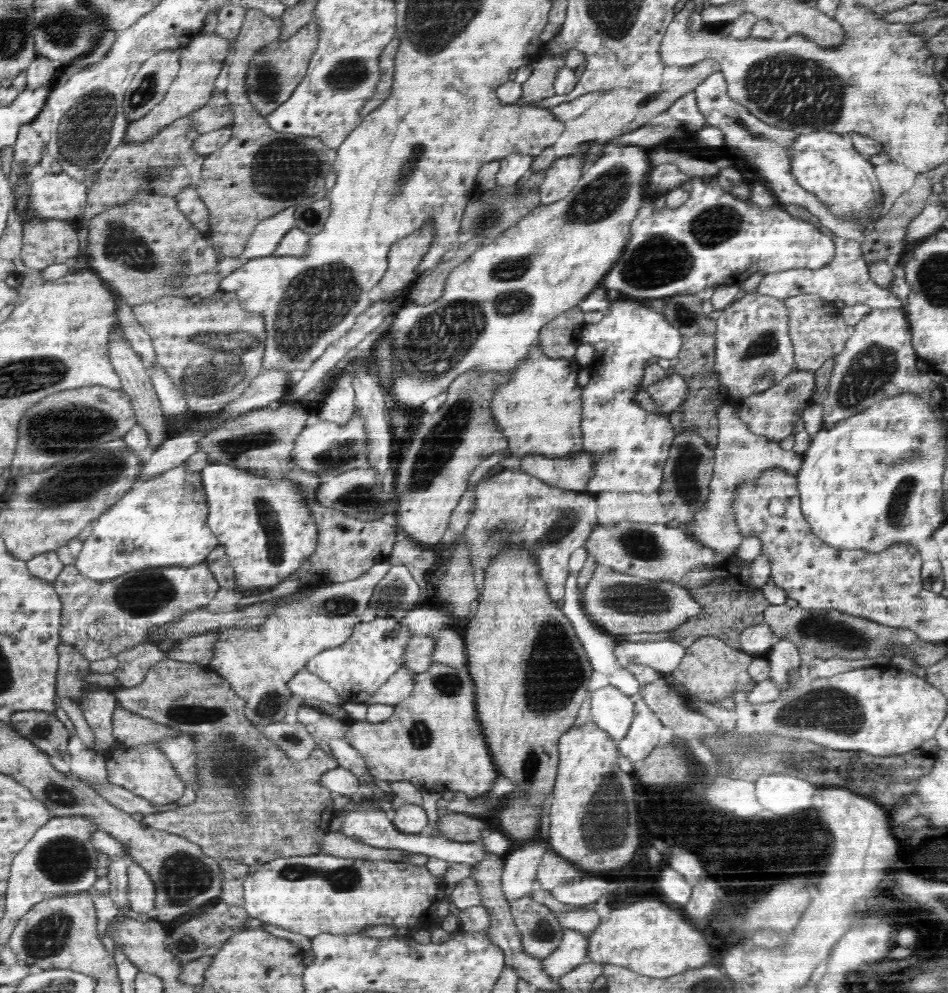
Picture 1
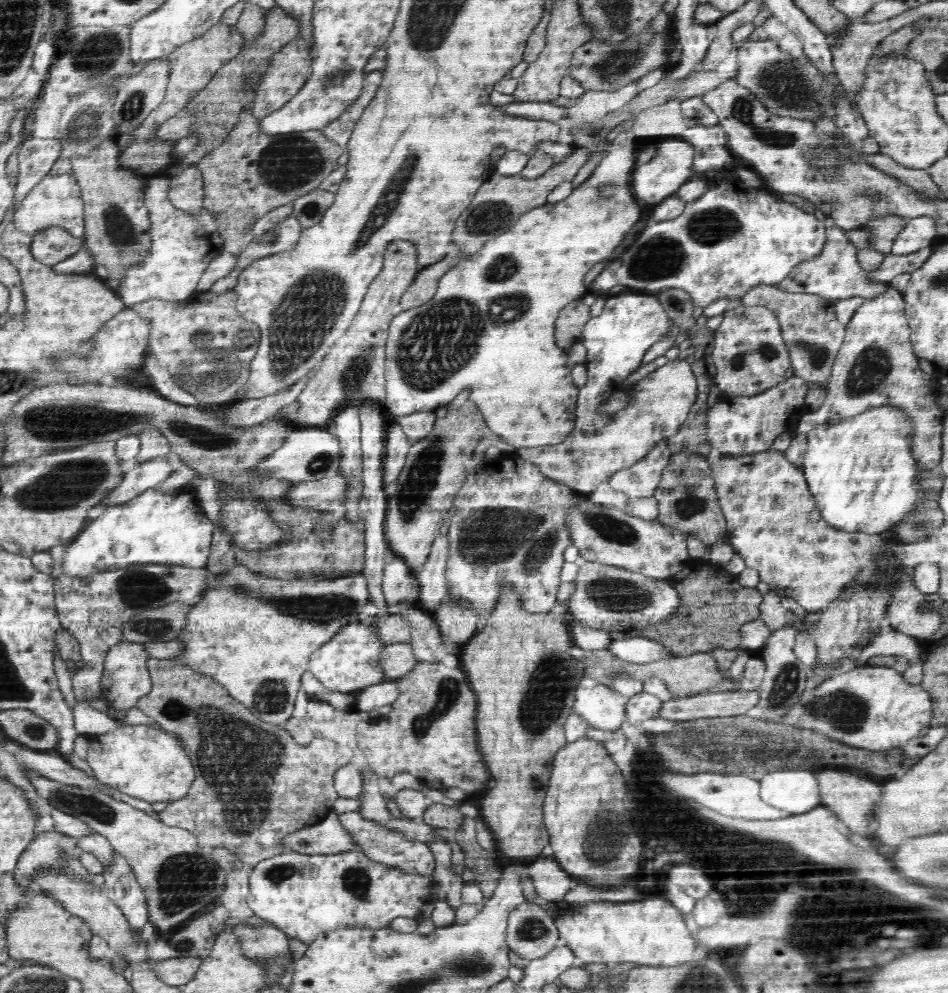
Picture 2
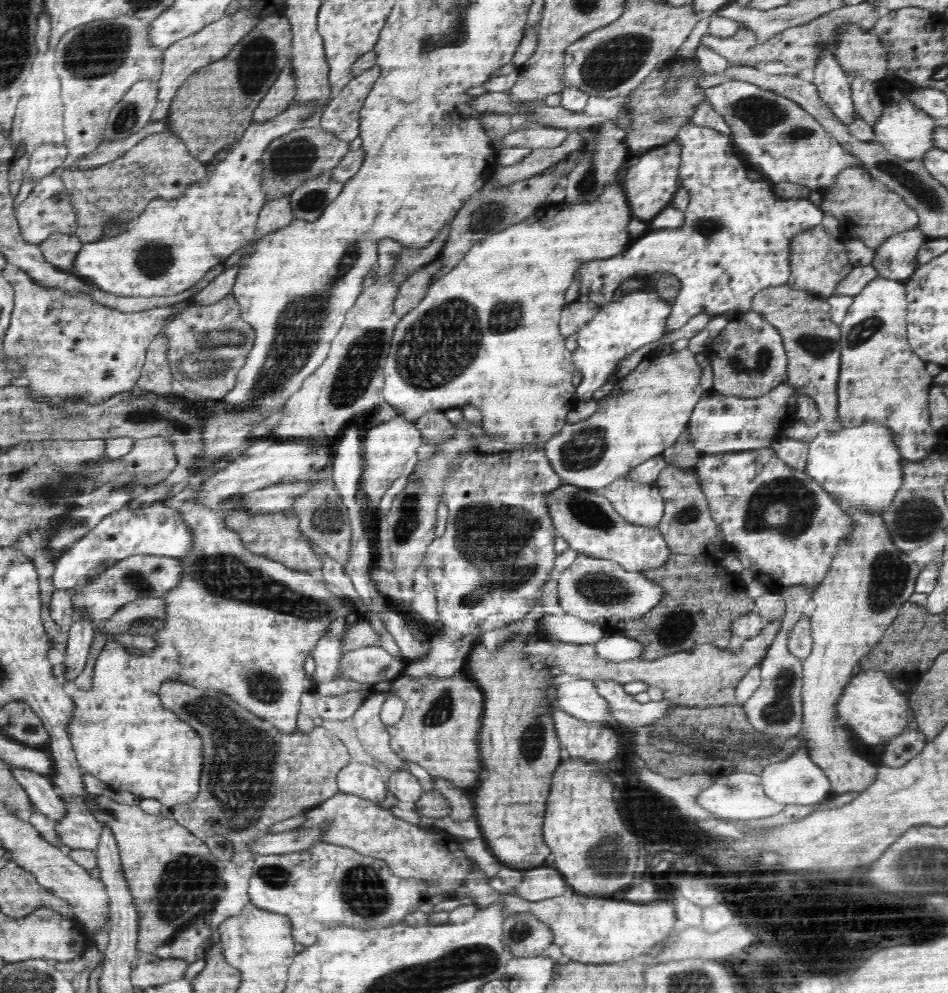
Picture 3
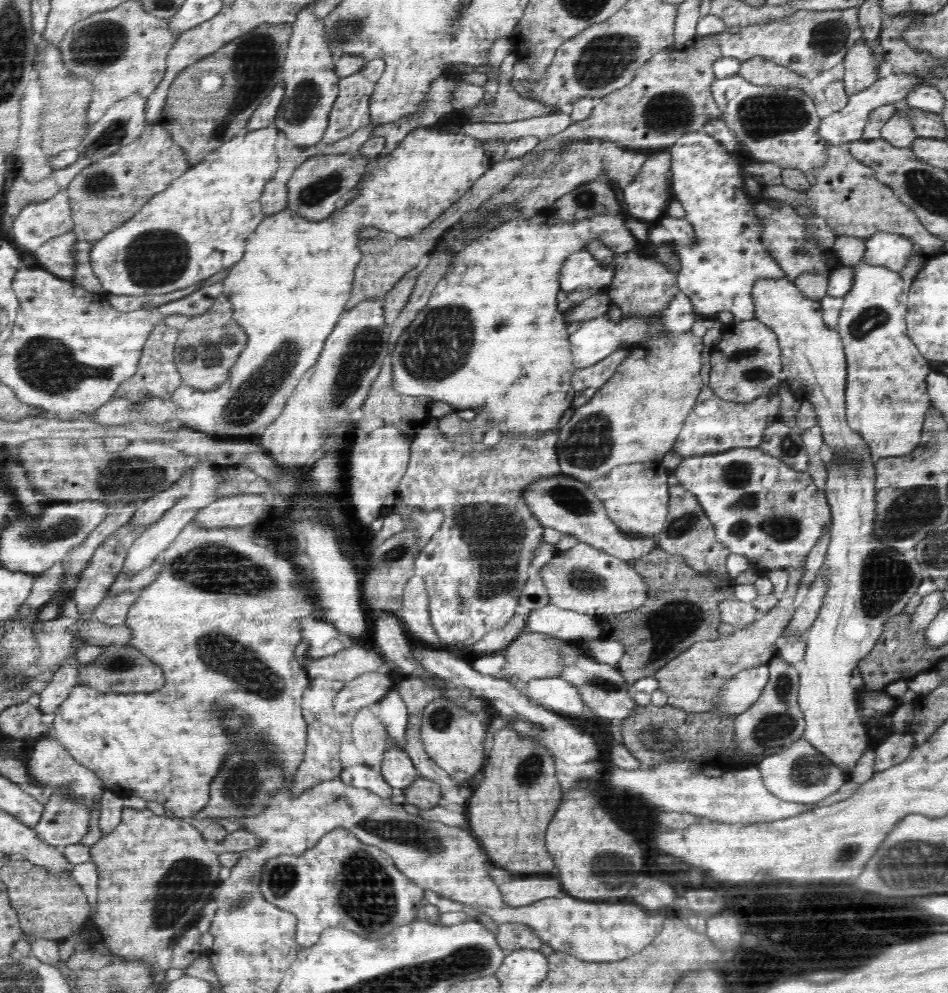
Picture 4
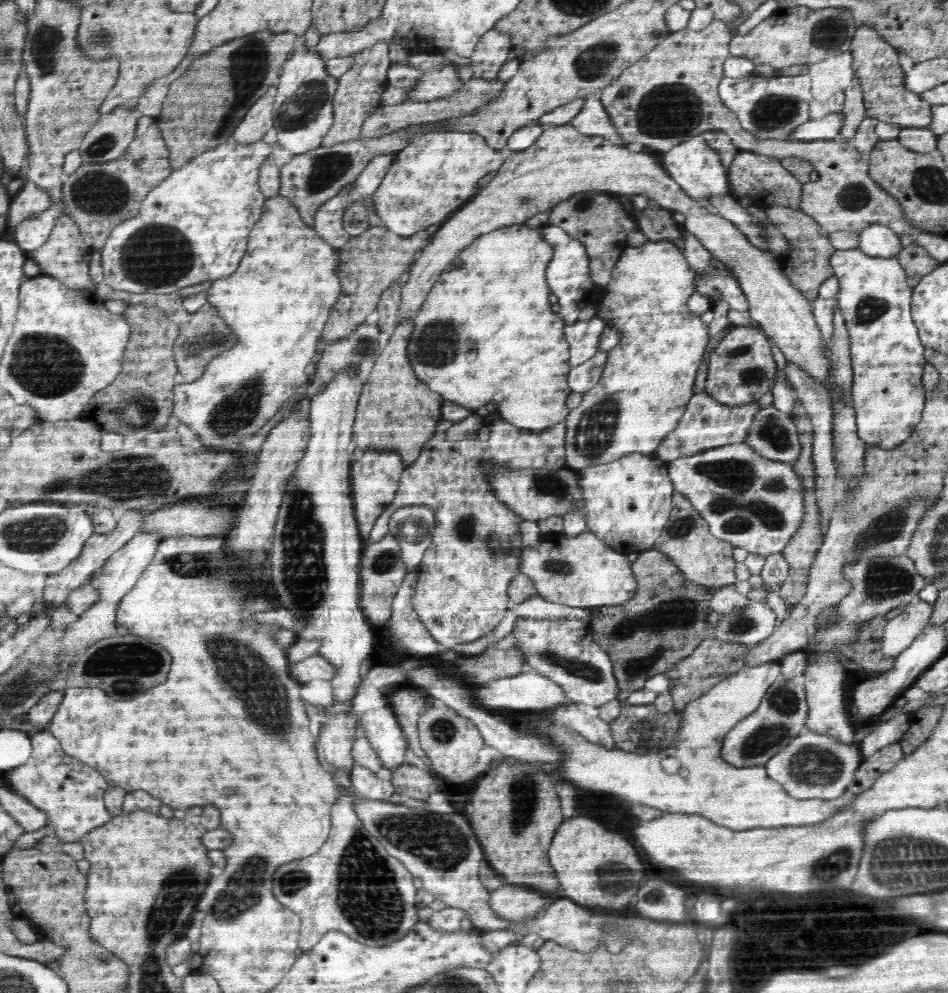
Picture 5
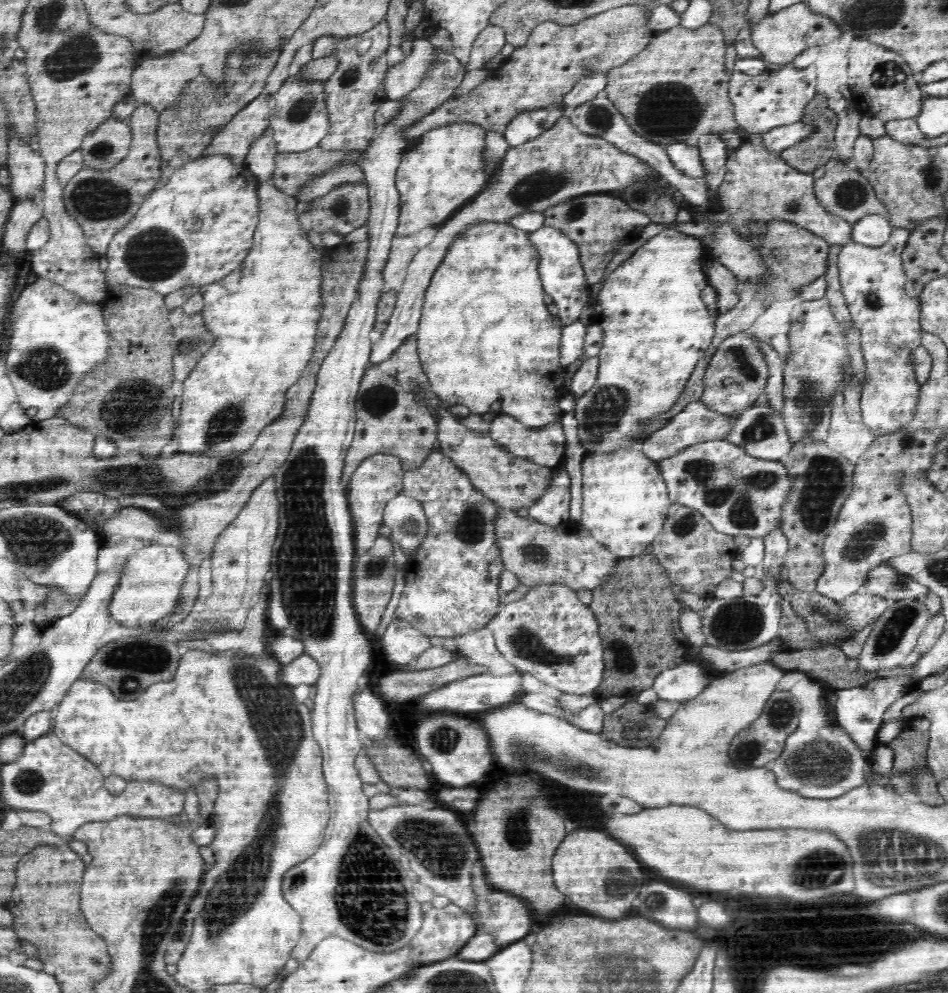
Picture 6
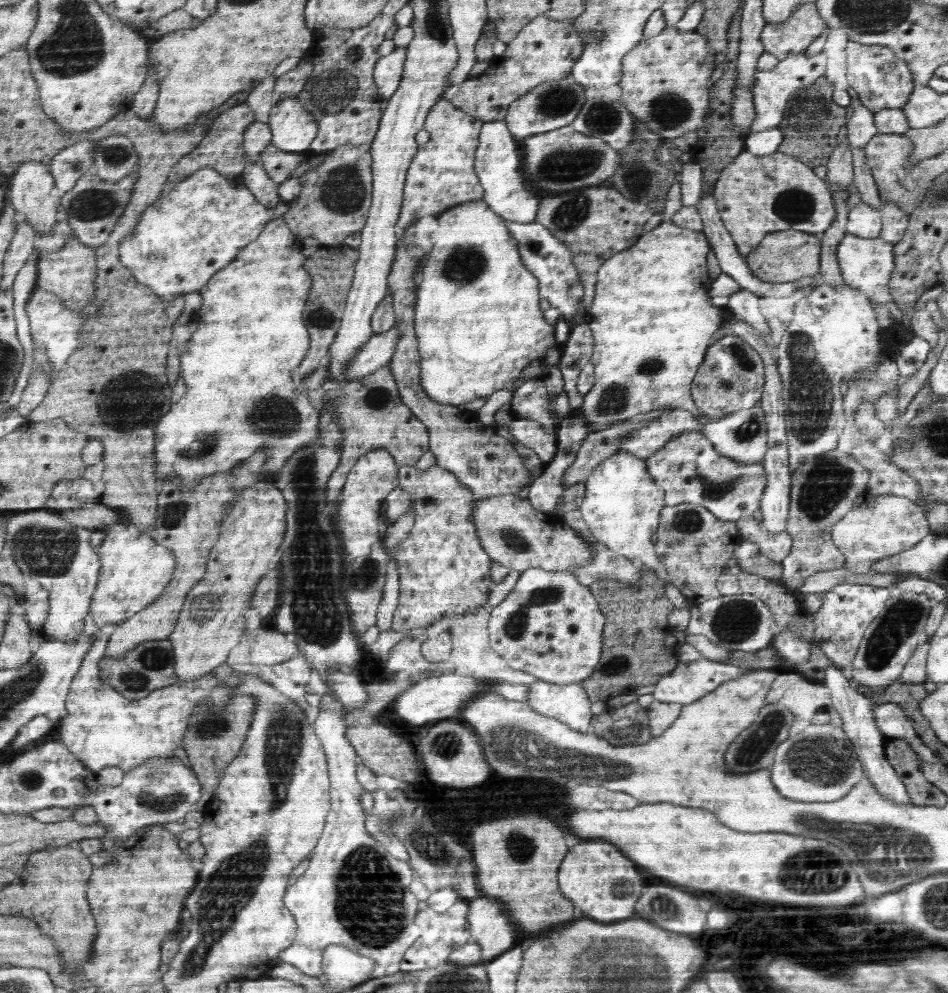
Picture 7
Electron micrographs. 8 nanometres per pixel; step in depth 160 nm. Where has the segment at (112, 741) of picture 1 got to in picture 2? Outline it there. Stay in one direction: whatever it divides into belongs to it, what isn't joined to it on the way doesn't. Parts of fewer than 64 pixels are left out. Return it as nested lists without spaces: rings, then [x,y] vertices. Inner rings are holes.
[[[130,564],[128,567],[98,572],[98,574],[86,577],[60,573],[58,577],[53,579],[59,623],[62,628],[69,630],[79,642],[81,659],[87,664],[71,678],[77,702],[89,705],[88,698],[86,698],[88,694],[92,694],[92,696],[97,694],[100,700],[104,700],[100,688],[104,658],[106,658],[106,654],[112,646],[116,646],[123,641],[122,628],[124,628],[126,622],[139,616],[142,612],[157,610],[157,608],[162,608],[162,606],[172,602],[186,603],[192,606],[199,598],[204,596],[206,586],[208,586],[208,571],[206,571],[206,568],[196,569],[176,564]]]

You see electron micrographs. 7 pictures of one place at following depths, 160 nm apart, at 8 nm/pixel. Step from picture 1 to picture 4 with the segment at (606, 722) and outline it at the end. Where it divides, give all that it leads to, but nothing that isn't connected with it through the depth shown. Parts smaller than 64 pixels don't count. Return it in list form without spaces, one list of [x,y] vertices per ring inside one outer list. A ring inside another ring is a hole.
[[[562,677],[532,678],[527,686],[530,701],[567,716],[597,718],[582,701],[582,693]]]

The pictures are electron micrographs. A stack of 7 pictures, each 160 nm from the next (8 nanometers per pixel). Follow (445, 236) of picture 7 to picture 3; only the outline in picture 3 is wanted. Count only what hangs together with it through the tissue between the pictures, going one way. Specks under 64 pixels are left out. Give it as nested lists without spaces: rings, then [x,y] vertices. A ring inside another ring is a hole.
[[[614,179],[604,188],[600,196],[597,196],[592,202],[578,204],[562,202],[553,208],[551,212],[549,211],[539,218],[532,216],[527,221],[520,221],[510,226],[510,228],[502,230],[502,232],[490,234],[490,236],[482,238],[476,244],[471,245],[470,250],[466,252],[466,256],[453,269],[432,282],[428,292],[426,292],[426,296],[420,300],[418,306],[395,322],[391,348],[384,366],[384,386],[381,392],[384,402],[392,406],[392,409],[396,409],[398,413],[402,413],[401,416],[410,422],[418,420],[420,416],[426,414],[426,412],[432,412],[432,410],[444,411],[462,406],[474,406],[480,410],[481,414],[484,414],[482,416],[484,424],[480,426],[482,427],[482,432],[498,434],[498,436],[491,436],[491,438],[504,443],[546,442],[552,434],[558,434],[564,428],[570,410],[574,410],[574,406],[579,403],[578,398],[576,398],[576,386],[572,384],[572,374],[577,372],[573,354],[568,352],[566,346],[564,346],[566,338],[560,336],[560,332],[558,332],[560,312],[567,304],[564,296],[566,296],[568,286],[575,280],[574,274],[576,274],[576,270],[586,260],[616,256],[616,254],[623,253],[628,248],[628,244],[634,240],[626,231],[628,222],[634,218],[630,212],[630,205],[627,202],[628,199],[626,199],[624,187],[618,184],[618,179]]]

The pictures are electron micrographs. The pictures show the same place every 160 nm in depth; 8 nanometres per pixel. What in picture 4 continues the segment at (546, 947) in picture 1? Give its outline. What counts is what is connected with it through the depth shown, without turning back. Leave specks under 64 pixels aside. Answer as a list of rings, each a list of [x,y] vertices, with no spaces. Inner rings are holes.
[[[504,923],[497,925],[496,940],[502,949],[508,953],[520,949],[540,950],[543,940],[538,933],[526,924]]]

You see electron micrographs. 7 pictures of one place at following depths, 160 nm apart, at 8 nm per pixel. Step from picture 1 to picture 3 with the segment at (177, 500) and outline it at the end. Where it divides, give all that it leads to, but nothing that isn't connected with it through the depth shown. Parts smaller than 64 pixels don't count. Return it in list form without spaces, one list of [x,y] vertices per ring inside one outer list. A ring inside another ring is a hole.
[[[158,501],[140,508],[124,506],[116,512],[99,520],[90,532],[77,540],[67,551],[62,552],[54,561],[53,585],[56,589],[71,589],[102,566],[108,560],[124,560],[134,555],[168,556],[184,558],[194,544],[194,535],[186,525],[178,509],[167,507]]]

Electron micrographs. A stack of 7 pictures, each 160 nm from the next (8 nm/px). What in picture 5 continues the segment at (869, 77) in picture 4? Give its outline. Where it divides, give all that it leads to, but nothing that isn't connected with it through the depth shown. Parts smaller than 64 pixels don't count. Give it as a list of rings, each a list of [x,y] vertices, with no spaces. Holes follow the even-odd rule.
[[[853,75],[853,81],[844,91],[845,101],[843,109],[841,110],[844,124],[842,124],[839,139],[848,141],[856,136],[860,123],[864,120],[864,117],[866,117],[862,83],[858,81],[858,75]]]

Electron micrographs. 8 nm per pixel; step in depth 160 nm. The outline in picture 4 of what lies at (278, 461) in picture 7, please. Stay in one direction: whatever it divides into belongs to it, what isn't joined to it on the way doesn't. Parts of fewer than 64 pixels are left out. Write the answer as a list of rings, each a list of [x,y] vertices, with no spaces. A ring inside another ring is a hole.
[[[434,125],[418,128],[412,130],[404,139],[399,142],[399,145],[392,150],[390,154],[386,156],[379,155],[374,160],[367,164],[364,172],[357,184],[359,193],[352,197],[343,207],[340,207],[335,213],[332,213],[328,218],[321,221],[309,221],[302,218],[300,215],[296,215],[292,210],[284,208],[282,212],[278,214],[272,214],[272,216],[266,216],[263,218],[260,226],[256,228],[254,232],[248,237],[245,244],[245,252],[242,260],[231,266],[230,272],[227,277],[222,281],[222,294],[226,295],[232,306],[234,306],[234,320],[244,328],[244,332],[248,334],[248,346],[244,348],[244,351],[240,354],[236,365],[230,370],[229,378],[218,386],[216,390],[196,390],[190,386],[178,387],[174,392],[170,400],[161,400],[160,398],[144,398],[142,402],[131,402],[126,398],[113,398],[107,404],[104,404],[99,410],[96,410],[93,414],[92,420],[98,424],[114,426],[119,424],[128,424],[133,422],[150,422],[150,423],[177,423],[179,426],[188,424],[196,430],[202,430],[202,432],[208,432],[208,434],[220,434],[220,436],[251,436],[251,432],[256,432],[260,428],[266,428],[272,424],[273,420],[282,413],[286,402],[291,398],[296,386],[300,384],[300,380],[307,375],[308,370],[311,370],[315,363],[319,360],[320,352],[323,352],[326,338],[333,332],[332,328],[336,326],[340,320],[348,300],[350,300],[350,292],[352,292],[352,282],[354,282],[354,272],[356,266],[360,264],[362,258],[362,251],[360,251],[360,230],[364,226],[373,226],[374,228],[384,230],[399,236],[400,238],[408,238],[420,232],[424,231],[427,225],[432,224],[440,214],[444,214],[452,204],[456,204],[468,190],[470,186],[484,174],[492,166],[489,158],[486,158],[486,152],[484,152],[484,146],[480,144],[478,139],[471,138],[462,132],[446,132],[446,130],[437,130]]]

